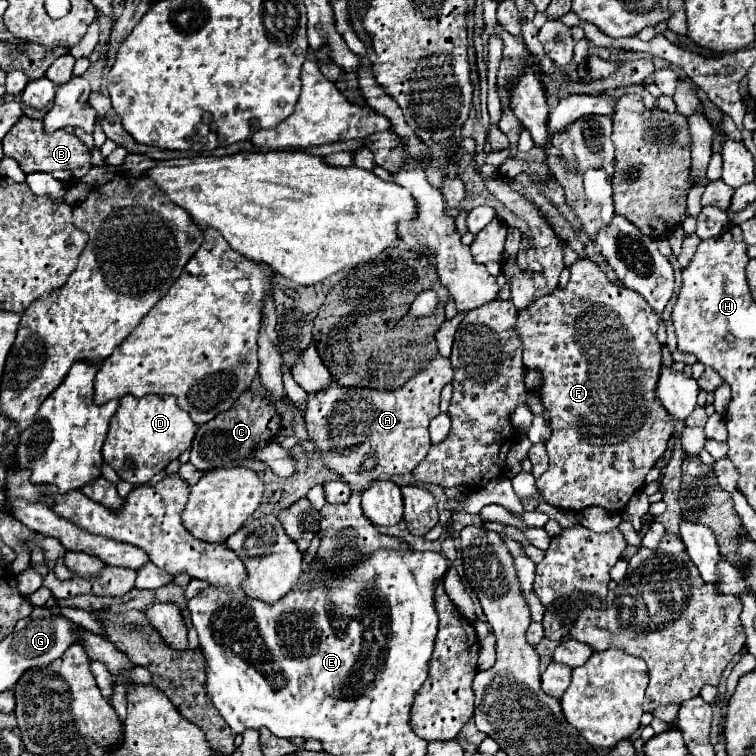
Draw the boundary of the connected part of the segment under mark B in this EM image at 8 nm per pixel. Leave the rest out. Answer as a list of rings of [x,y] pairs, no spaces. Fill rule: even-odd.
[[[22,114],[20,120],[10,128],[10,132],[2,140],[2,146],[4,146],[4,154],[14,158],[20,164],[20,168],[24,170],[24,174],[40,170],[40,172],[48,172],[50,176],[54,176],[60,182],[74,184],[82,176],[86,176],[86,172],[92,168],[88,148],[74,134],[70,134],[66,130],[56,130],[52,134],[46,134],[44,122],[28,118],[26,114]]]

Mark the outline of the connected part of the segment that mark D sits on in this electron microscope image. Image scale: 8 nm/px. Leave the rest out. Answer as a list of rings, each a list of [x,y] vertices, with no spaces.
[[[124,396],[120,398],[118,410],[110,418],[102,456],[104,462],[116,470],[120,480],[142,486],[150,482],[158,472],[162,472],[182,452],[186,452],[194,434],[194,420],[176,404],[174,396]]]

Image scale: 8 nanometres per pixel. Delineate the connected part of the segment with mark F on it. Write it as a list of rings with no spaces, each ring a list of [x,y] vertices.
[[[578,258],[570,272],[570,282],[536,298],[518,314],[514,328],[524,344],[524,366],[542,374],[538,396],[550,412],[552,436],[546,440],[550,464],[536,480],[536,488],[556,508],[578,512],[600,506],[608,512],[622,512],[628,500],[644,486],[646,474],[662,458],[674,432],[674,418],[656,400],[654,390],[662,364],[662,344],[656,338],[660,316],[638,292],[612,284],[590,258]]]

